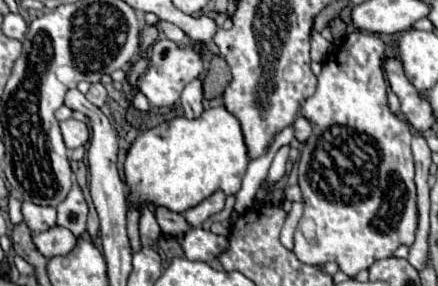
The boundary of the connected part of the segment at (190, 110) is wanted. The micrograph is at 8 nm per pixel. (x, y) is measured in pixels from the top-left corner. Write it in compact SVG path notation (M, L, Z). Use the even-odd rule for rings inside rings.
M192 80L180 96L180 104L184 108L186 118L198 118L204 112L204 104L202 104L202 82L200 80Z

